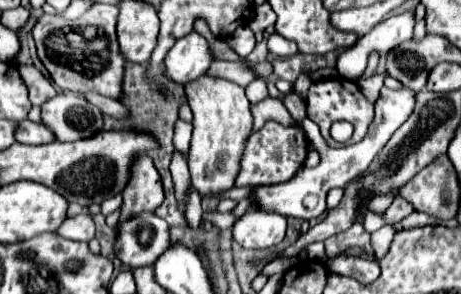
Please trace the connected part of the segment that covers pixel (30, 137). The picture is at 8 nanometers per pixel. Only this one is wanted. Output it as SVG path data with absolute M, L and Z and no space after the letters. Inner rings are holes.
M25 119L17 127L17 141L25 145L45 145L45 143L53 143L55 135L43 123L33 123Z

